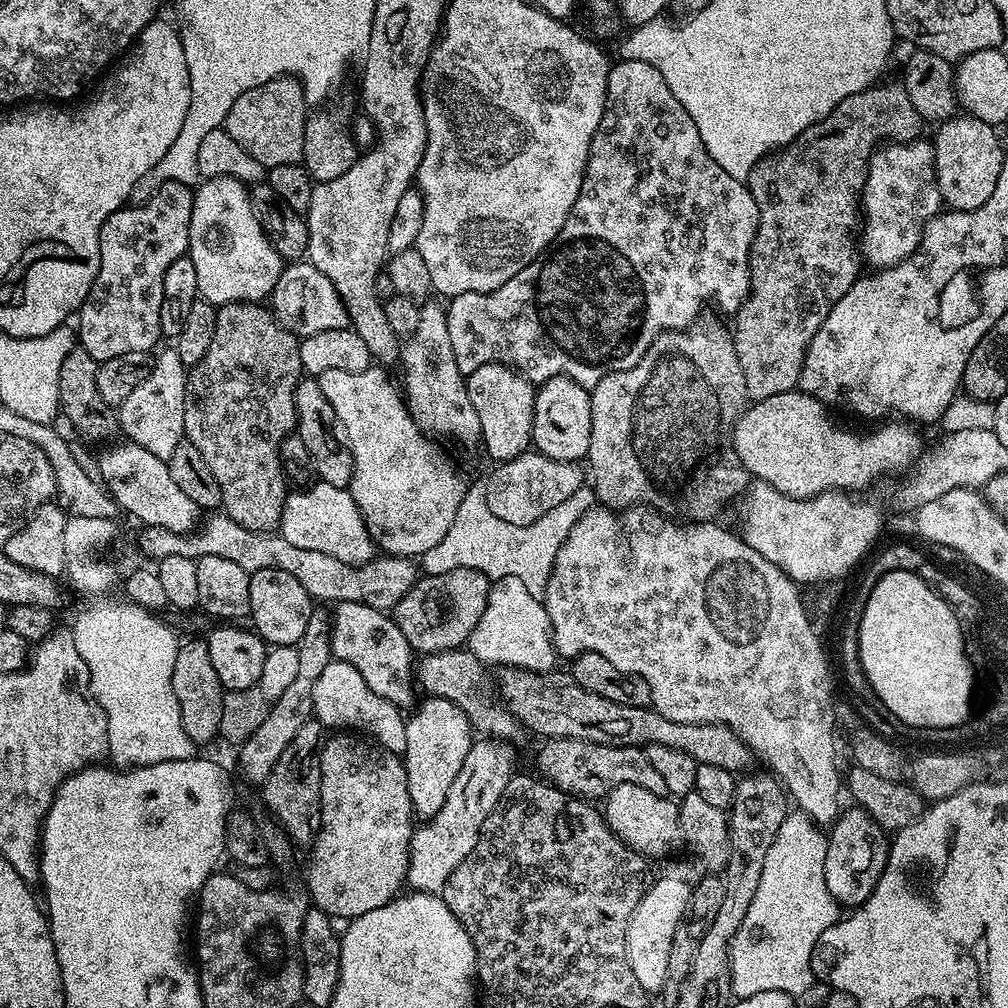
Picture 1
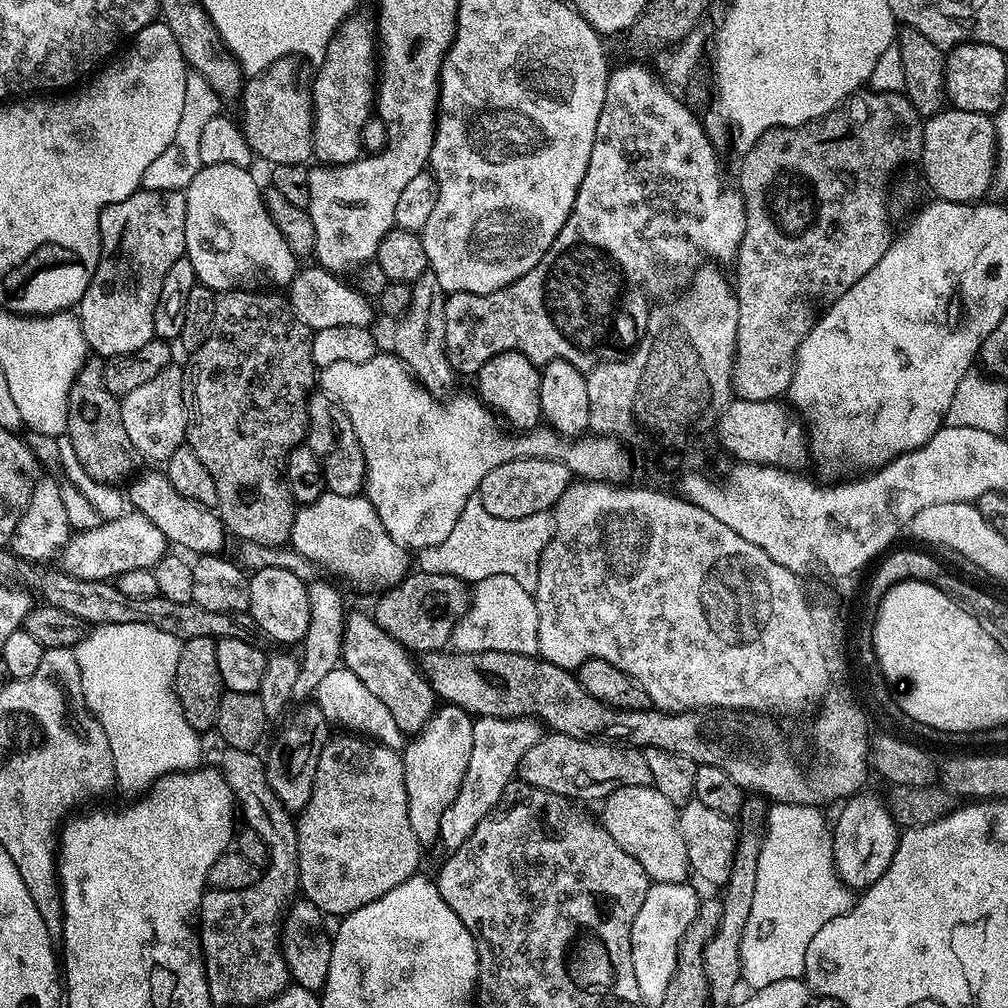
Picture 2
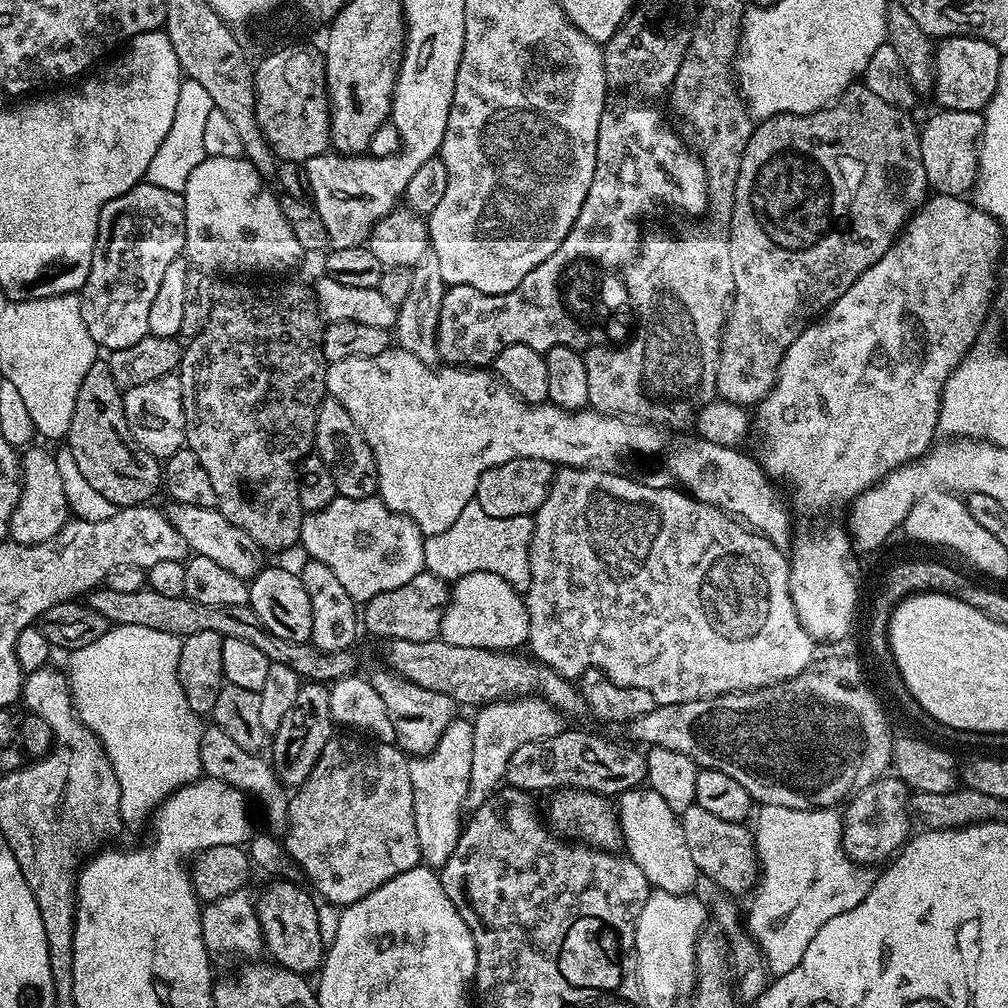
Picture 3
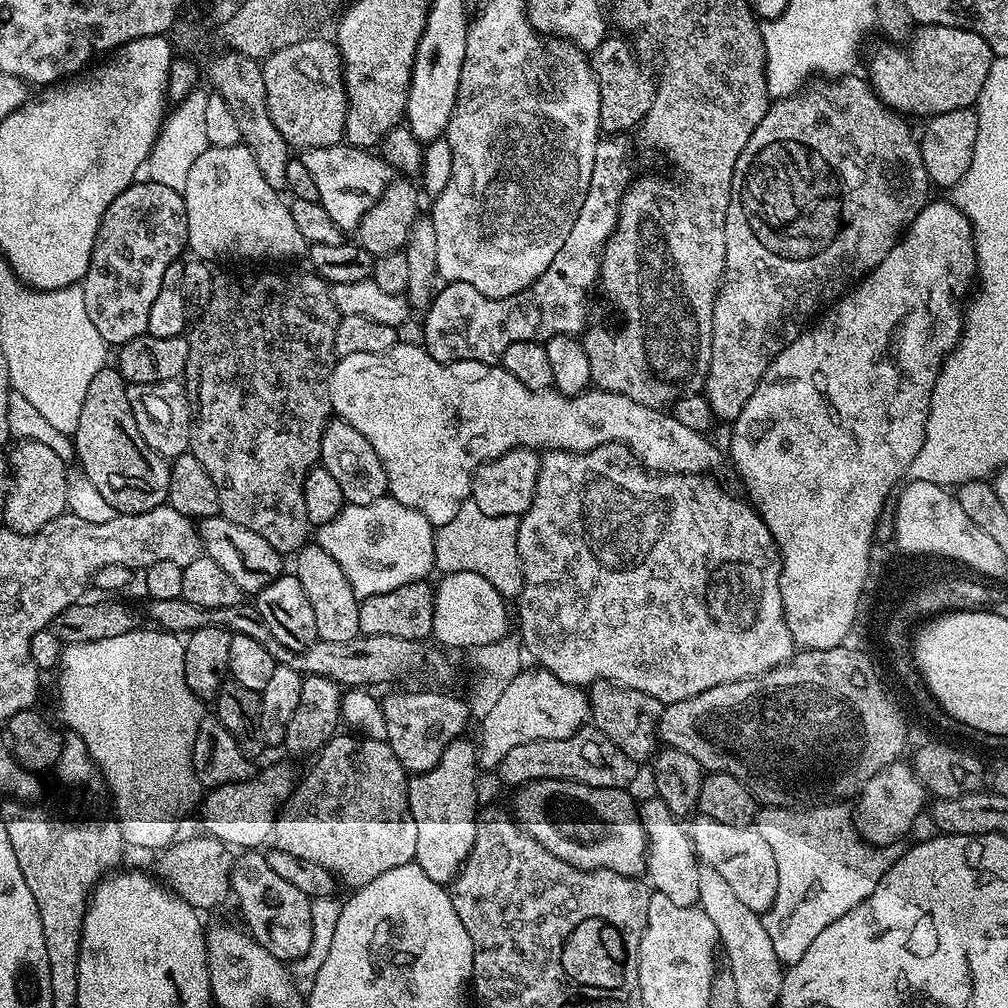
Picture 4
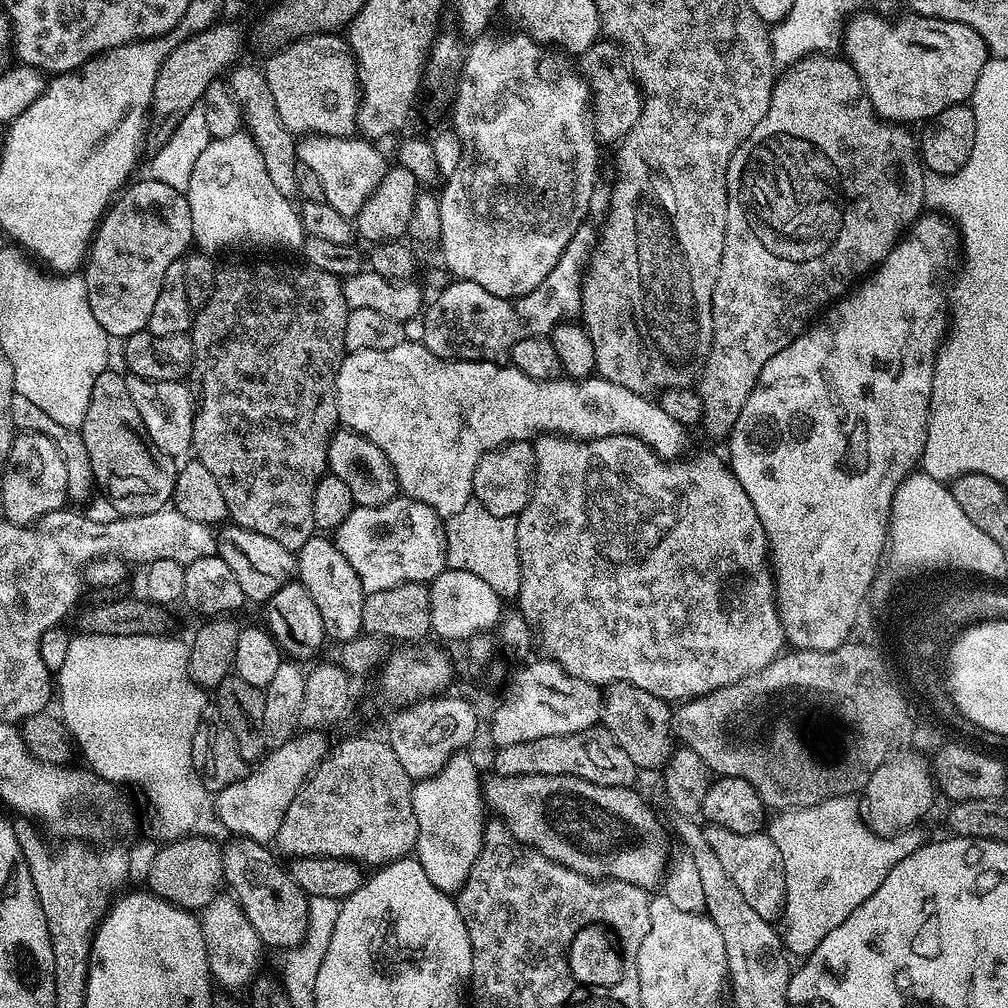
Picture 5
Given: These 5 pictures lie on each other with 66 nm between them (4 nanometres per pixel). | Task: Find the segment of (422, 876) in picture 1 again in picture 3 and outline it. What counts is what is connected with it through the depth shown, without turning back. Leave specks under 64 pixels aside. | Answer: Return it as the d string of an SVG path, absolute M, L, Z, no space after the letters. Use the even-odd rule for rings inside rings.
M518 696L506 700L496 700L493 704L483 705L472 720L474 730L474 755L470 761L470 786L467 803L472 806L483 804L493 792L505 783L504 775L510 756L518 746L550 738L565 731L566 717L563 712L541 696Z

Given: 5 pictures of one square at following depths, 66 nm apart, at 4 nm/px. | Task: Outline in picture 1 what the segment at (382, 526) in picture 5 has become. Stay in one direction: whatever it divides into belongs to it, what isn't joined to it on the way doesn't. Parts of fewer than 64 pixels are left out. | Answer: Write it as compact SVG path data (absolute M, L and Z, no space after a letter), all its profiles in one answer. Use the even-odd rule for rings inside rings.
M313 483L311 486L301 487L298 492L289 491L284 497L282 514L278 534L290 542L290 546L298 546L302 550L318 550L318 554L330 554L330 558L338 558L338 562L347 564L365 564L377 555L376 543L368 532L366 522L360 513L360 507L354 502L348 488L339 488L329 484Z

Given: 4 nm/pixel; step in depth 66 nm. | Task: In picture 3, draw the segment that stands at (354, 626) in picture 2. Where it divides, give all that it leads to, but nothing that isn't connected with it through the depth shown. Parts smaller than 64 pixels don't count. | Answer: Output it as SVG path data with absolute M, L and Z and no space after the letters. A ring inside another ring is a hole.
M380 666L376 673L371 674L370 681L386 704L391 725L394 726L395 743L409 757L424 756L434 750L434 746L438 746L438 738L442 738L442 730L446 730L451 720L457 719L458 706L446 694L426 690L387 667Z

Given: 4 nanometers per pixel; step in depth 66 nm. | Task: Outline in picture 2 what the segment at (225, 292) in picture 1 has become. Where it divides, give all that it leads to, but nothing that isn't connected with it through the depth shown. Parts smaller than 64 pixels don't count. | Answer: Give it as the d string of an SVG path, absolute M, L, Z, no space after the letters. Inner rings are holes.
M205 164L200 167L198 174L194 174L194 182L190 182L190 186L184 192L186 198L186 246L184 247L184 255L190 258L190 266L194 266L197 281L205 284L209 290L217 294L233 290L284 290L292 283L292 279L295 278L298 271L298 257L290 250L286 238L282 238L282 230L278 230L278 226L274 226L274 218L270 218L270 214L264 205L262 184L259 184L251 176L252 174L249 169L239 168L238 166Z

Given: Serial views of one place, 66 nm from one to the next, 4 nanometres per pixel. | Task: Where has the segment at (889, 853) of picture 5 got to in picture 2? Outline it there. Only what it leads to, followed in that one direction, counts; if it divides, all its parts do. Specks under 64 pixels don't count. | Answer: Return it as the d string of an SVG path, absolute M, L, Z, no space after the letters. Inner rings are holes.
M773 803L768 811L768 819L766 821L766 827L763 829L764 841L760 843L760 853L758 854L758 878L756 879L756 885L754 886L754 906L750 909L750 918L746 921L746 930L742 930L742 942L740 943L740 975L745 985L749 984L749 989L755 990L762 986L770 986L770 982L782 982L783 980L798 980L804 975L804 967L806 966L806 950L810 946L810 938L814 938L814 934L818 934L818 930L822 930L822 926L826 926L826 922L830 922L834 918L844 916L853 906L854 892L849 888L847 884L841 880L839 874L836 872L836 868L832 865L832 829L829 821L824 821L824 816L819 807L814 804L778 804Z

